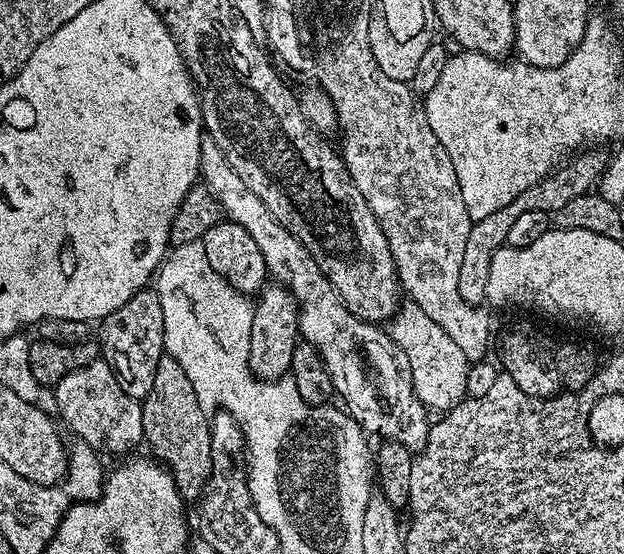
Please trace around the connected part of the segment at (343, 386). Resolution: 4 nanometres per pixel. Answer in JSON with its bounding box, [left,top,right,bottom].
[199,139,429,451]

